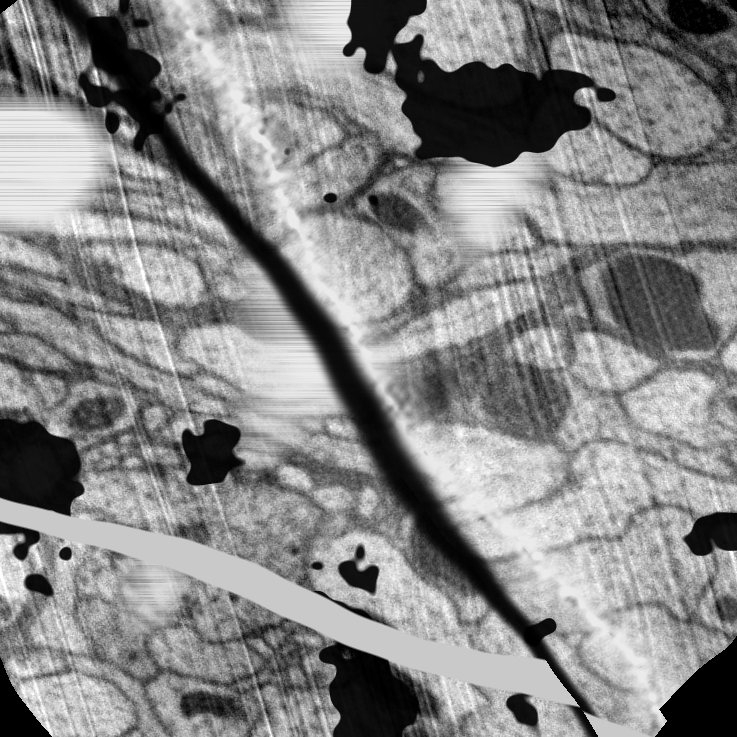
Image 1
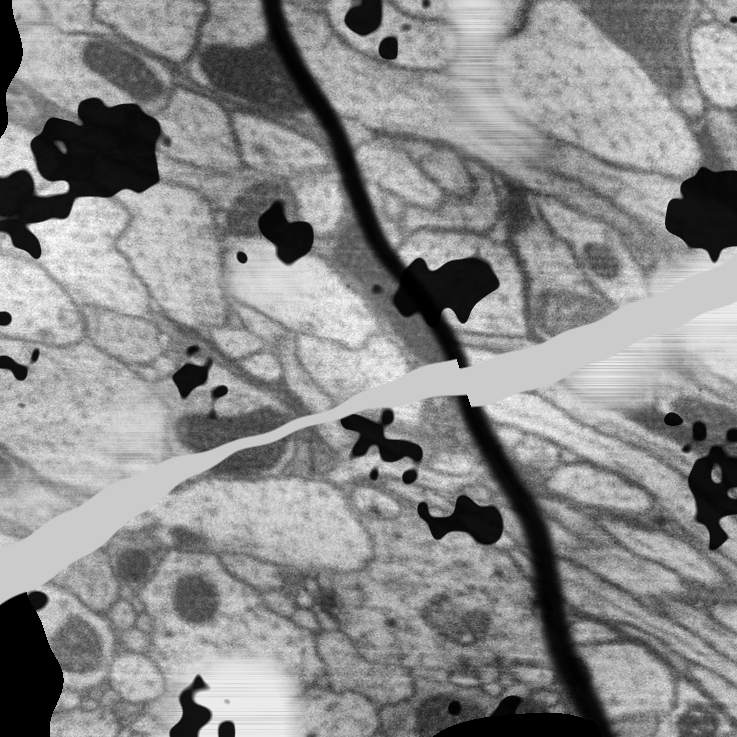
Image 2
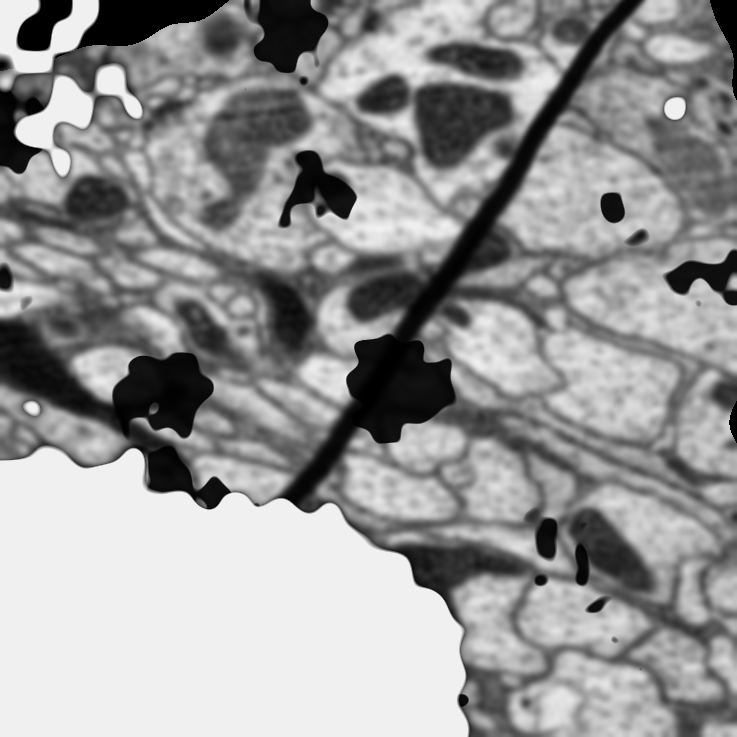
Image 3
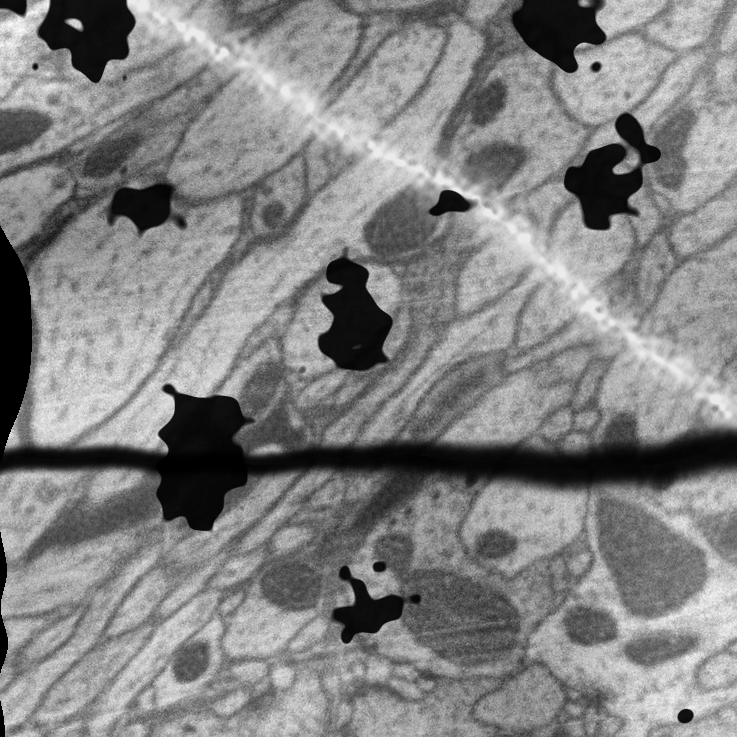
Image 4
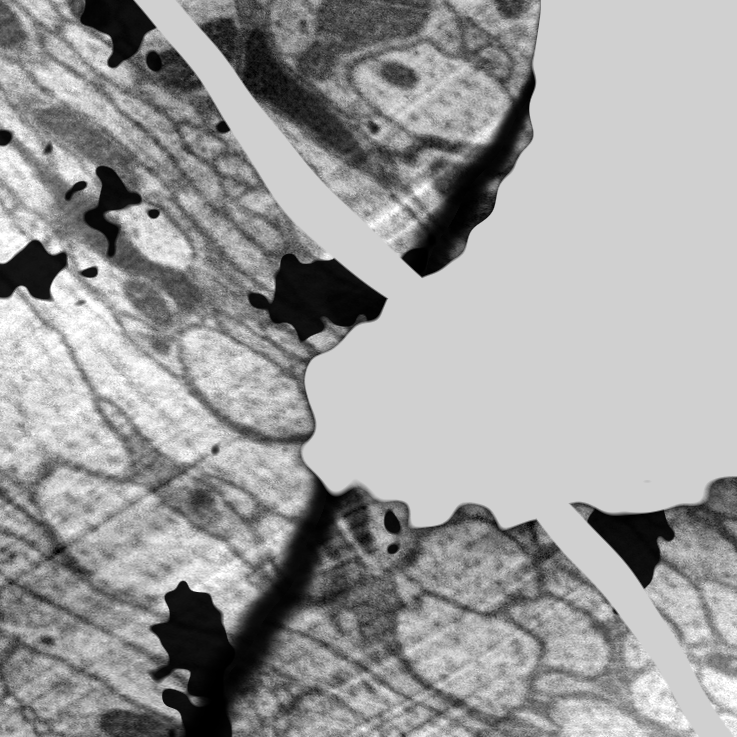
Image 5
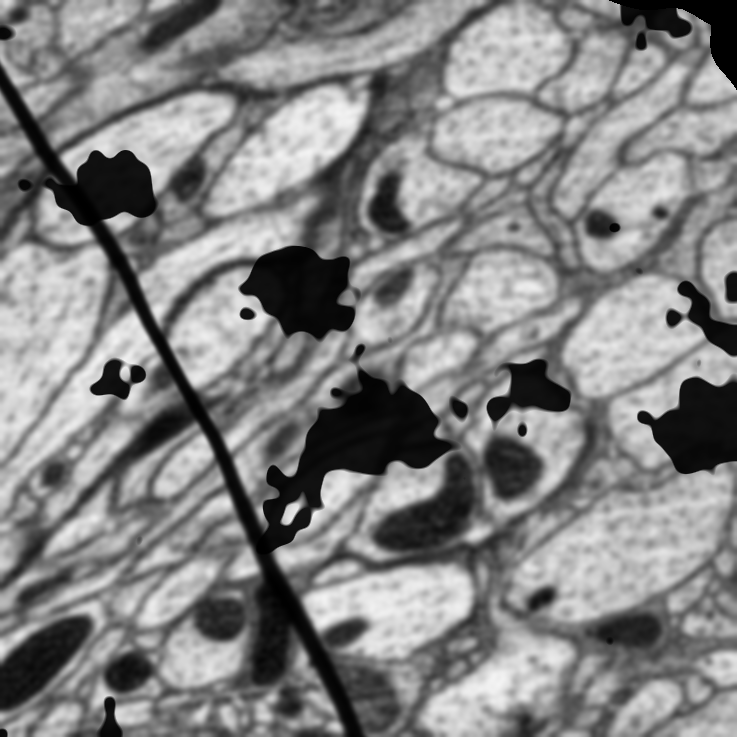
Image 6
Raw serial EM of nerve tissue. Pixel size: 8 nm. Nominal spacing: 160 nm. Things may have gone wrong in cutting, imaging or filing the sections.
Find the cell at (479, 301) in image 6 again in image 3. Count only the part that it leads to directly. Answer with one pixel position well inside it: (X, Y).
(493, 481)

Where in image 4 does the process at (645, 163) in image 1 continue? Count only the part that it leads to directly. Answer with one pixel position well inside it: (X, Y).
(393, 77)

